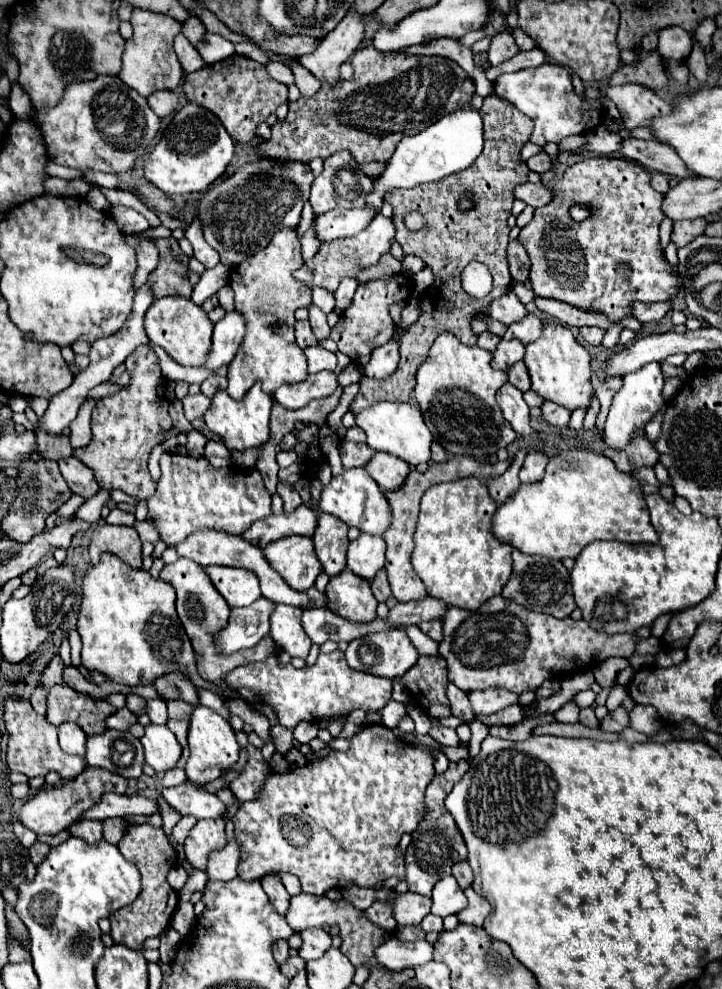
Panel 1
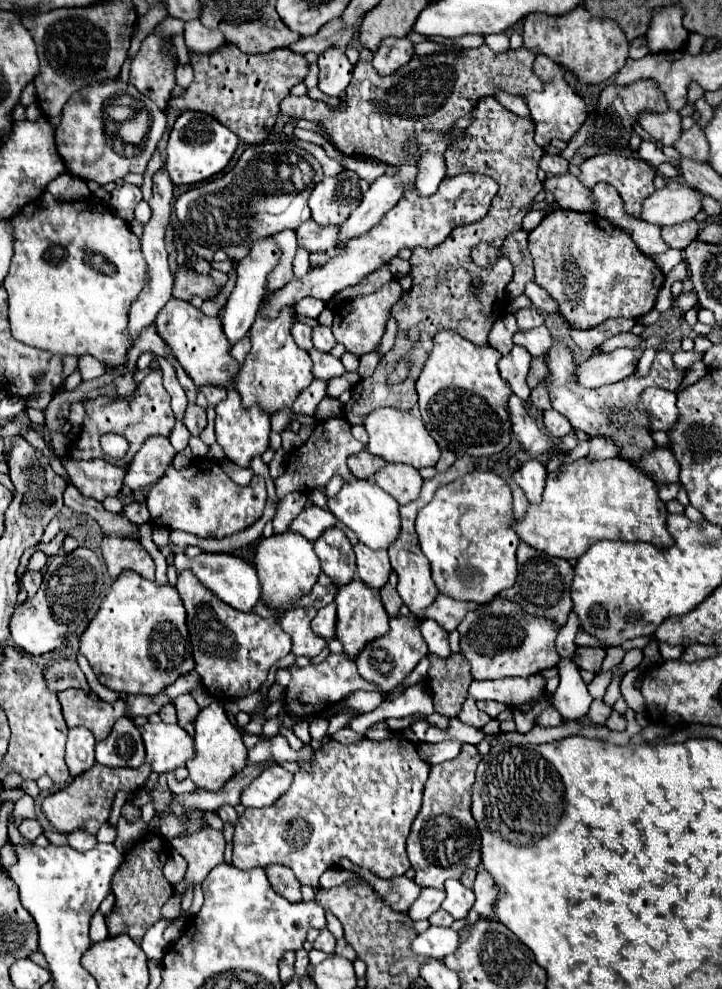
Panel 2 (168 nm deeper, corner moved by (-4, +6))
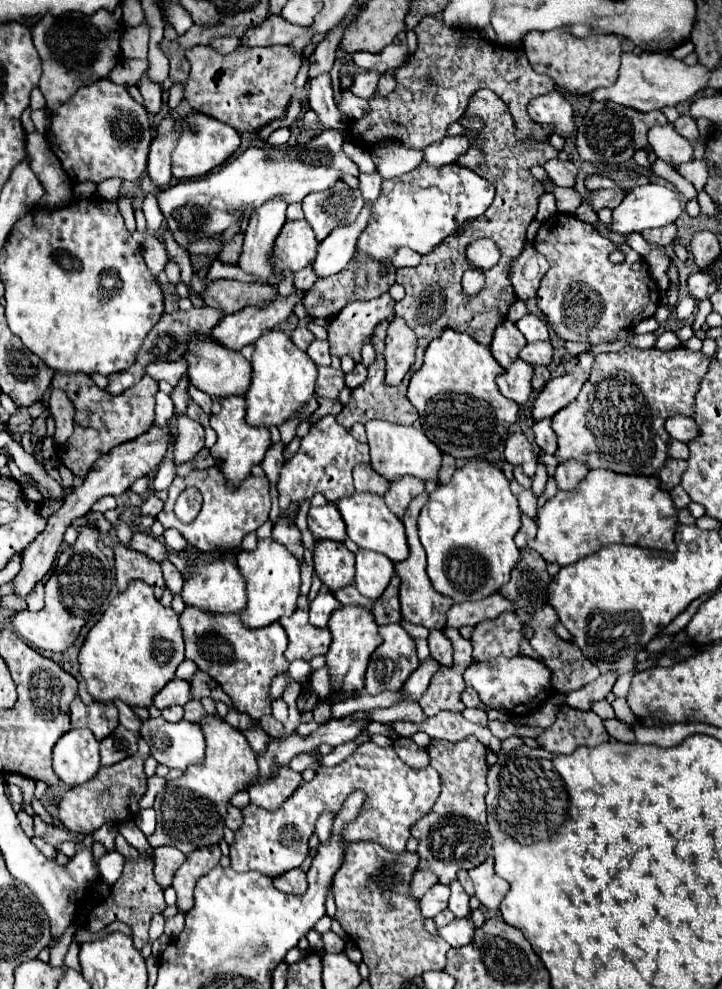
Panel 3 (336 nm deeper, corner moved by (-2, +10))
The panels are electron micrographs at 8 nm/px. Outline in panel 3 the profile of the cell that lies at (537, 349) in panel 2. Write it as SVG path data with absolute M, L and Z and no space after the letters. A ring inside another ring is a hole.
M540 340L540 342L528 342L522 350L520 350L520 358L530 362L530 364L542 364L548 366L552 360L552 344L550 340Z

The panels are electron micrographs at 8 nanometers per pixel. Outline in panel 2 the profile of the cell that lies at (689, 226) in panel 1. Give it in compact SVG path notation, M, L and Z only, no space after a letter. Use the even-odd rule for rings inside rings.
M688 220L684 224L674 224L668 228L662 228L662 240L670 246L670 248L686 248L694 238L698 236L698 224L696 220Z

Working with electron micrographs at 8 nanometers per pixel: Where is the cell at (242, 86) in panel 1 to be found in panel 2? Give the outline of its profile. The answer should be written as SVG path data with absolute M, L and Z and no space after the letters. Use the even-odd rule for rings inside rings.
M224 44L210 54L192 52L189 59L194 71L194 79L190 88L186 88L186 92L182 96L172 98L168 102L168 106L180 108L180 110L198 110L198 112L210 114L220 124L230 128L246 144L262 144L270 136L270 130L274 128L276 118L280 114L280 102L288 96L290 88L294 84L302 82L308 74L306 58L300 56L300 54L294 54L288 48L276 48L268 54L244 54L234 44Z

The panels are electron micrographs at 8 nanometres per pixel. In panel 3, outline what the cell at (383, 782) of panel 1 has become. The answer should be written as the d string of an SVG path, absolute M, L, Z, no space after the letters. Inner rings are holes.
M364 742L352 756L334 768L318 768L314 780L302 782L294 794L274 812L268 812L260 806L248 804L242 808L244 822L234 832L234 844L230 846L230 866L236 872L258 870L270 878L280 876L286 870L298 868L308 856L308 840L316 830L318 816L322 812L338 816L344 808L346 798L362 790L366 800L360 808L360 814L344 824L342 838L346 844L352 842L376 842L392 854L406 852L406 842L410 838L410 828L420 820L438 798L440 778L434 768L412 768L402 762L392 746L380 748L374 742Z

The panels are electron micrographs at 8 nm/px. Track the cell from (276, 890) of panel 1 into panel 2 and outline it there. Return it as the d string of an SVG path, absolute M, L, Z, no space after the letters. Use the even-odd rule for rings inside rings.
M268 866L266 868L268 880L272 884L272 888L284 896L290 902L300 902L302 900L302 892L300 892L300 882L296 880L294 872L290 868L284 866Z

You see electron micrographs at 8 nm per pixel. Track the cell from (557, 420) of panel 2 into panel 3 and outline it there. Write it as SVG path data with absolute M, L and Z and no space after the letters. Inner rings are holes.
M544 418L544 420L538 420L534 424L534 436L536 436L536 444L544 450L544 452L550 452L554 454L558 450L558 438L552 430L552 420L550 418Z

